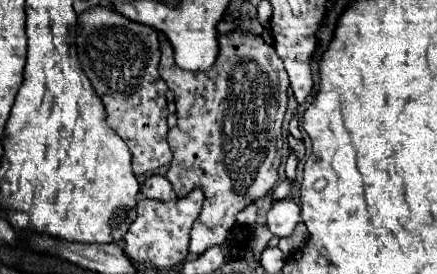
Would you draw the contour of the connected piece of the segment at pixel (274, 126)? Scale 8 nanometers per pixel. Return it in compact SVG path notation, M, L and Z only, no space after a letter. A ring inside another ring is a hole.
M159 32L159 42L161 42L159 74L173 90L177 106L177 124L167 134L167 142L173 150L173 162L167 172L167 180L173 184L179 198L189 196L189 192L195 188L203 190L205 194L201 214L197 216L191 228L191 244L189 244L189 252L193 256L199 256L211 246L221 244L229 236L231 228L235 226L237 212L241 212L257 198L267 196L271 188L277 184L279 178L277 168L281 164L281 148L283 148L281 124L287 112L289 78L283 68L283 60L279 60L275 48L255 34L229 32L219 36L219 56L213 68L205 72L181 70L175 64L173 48L163 32Z

